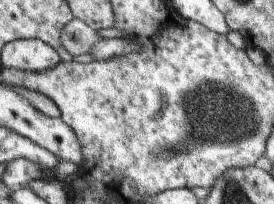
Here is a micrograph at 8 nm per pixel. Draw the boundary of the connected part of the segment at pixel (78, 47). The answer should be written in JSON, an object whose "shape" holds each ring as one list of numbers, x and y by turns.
{"shape":[[74,17,62,26,60,33,62,48,72,56,90,54,90,45,100,39,98,32]]}

